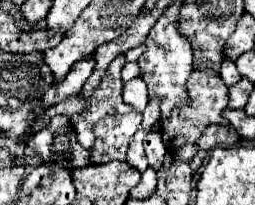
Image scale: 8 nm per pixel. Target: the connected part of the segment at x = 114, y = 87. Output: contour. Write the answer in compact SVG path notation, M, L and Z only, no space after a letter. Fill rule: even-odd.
M120 54L113 60L113 64L109 64L107 72L103 74L103 80L99 82L99 88L95 88L95 92L91 94L91 100L83 100L81 96L69 96L67 100L63 100L63 104L55 104L55 108L47 108L47 116L43 116L43 124L47 120L51 120L55 114L63 114L71 120L71 124L75 126L75 134L77 134L77 142L83 148L91 148L95 144L95 124L99 120L103 120L103 116L117 116L117 114L127 114L133 108L129 104L123 102L121 98L121 90L123 90L123 82L121 82L121 68L123 68L125 60L123 54Z

